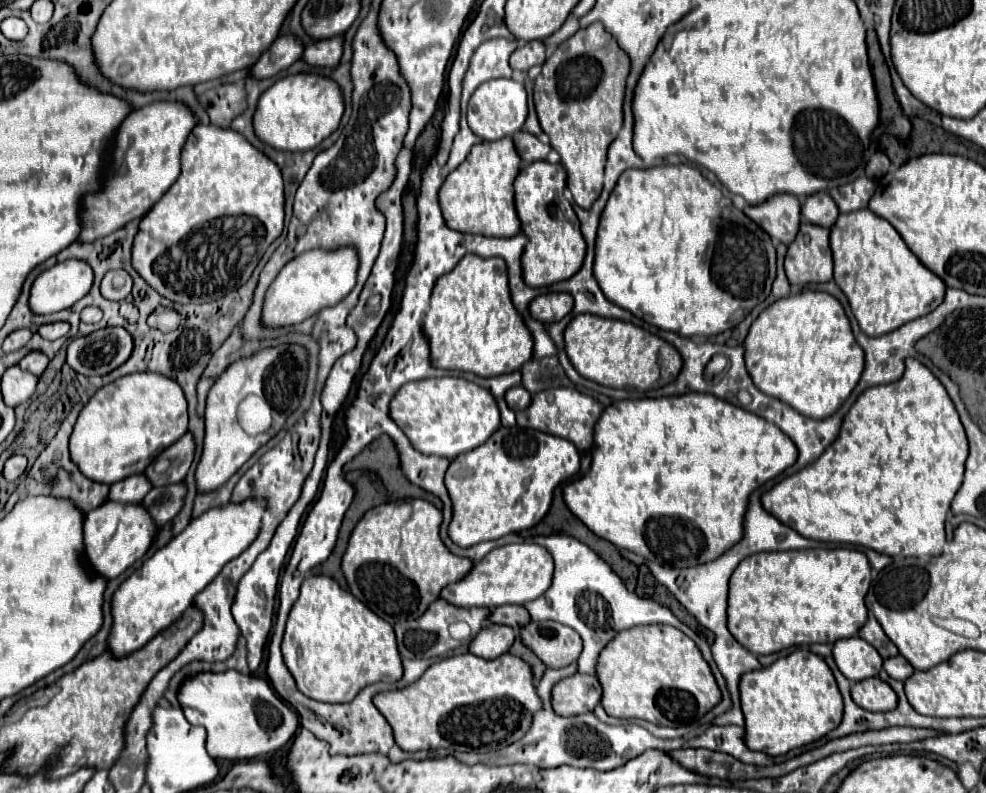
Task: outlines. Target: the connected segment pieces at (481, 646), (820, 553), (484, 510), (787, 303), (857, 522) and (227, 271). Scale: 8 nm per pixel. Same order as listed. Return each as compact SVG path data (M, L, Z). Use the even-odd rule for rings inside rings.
M488 623L482 627L482 631L470 643L470 653L478 655L482 659L496 659L512 647L514 639L516 639L516 633L512 627Z
M804 549L804 551L770 551L770 553L756 553L748 559L744 559L730 579L730 593L728 593L728 629L730 633L754 655L770 655L778 653L782 649L788 649L792 645L810 645L810 643L836 643L838 639L848 639L852 635L858 635L864 621L868 621L868 609L864 605L864 597L870 589L870 575L872 567L868 563L868 557L854 549L842 549L842 555L836 549Z
M500 427L484 445L458 455L446 471L444 481L454 503L450 539L472 547L538 525L552 505L554 489L578 471L580 455L570 441L534 429Z
M804 291L798 295L778 299L752 323L744 347L746 367L756 387L766 395L786 401L806 417L824 419L836 413L858 385L860 373L864 373L864 351L860 349L860 345L856 345L844 307L830 293Z
M906 359L906 371L900 381L888 383L888 385L878 385L866 389L858 401L852 405L848 415L842 421L842 429L838 439L814 461L810 463L804 471L798 471L786 479L782 479L776 487L772 487L768 493L762 495L762 505L768 513L772 513L776 519L782 523L790 525L796 529L800 535L816 541L832 541L832 543L852 543L852 545L864 545L868 549L874 549L884 555L904 555L904 557L924 557L924 555L940 555L942 547L946 543L946 517L950 511L952 497L958 493L962 479L964 479L964 461L968 459L968 437L964 431L964 425L960 421L960 415L956 413L956 407L952 399L948 397L944 385L932 375L928 367L924 367L916 359Z
M198 125L190 133L190 137L188 137L188 141L186 141L186 145L182 149L182 173L180 173L180 179L168 189L168 193L164 193L164 197L144 215L144 219L140 223L140 231L138 231L134 247L132 247L132 265L146 279L146 283L150 283L160 295L164 295L170 301L176 301L176 303L208 303L208 301L220 299L226 293L240 289L248 281L248 277L256 269L258 261L262 259L262 255L266 253L270 243L276 237L280 237L280 233L284 229L284 201L286 199L284 199L282 171L270 157L266 157L260 149L256 149L252 143L248 143L248 139L242 133L238 133L238 131L230 129L230 127L220 129L216 125Z

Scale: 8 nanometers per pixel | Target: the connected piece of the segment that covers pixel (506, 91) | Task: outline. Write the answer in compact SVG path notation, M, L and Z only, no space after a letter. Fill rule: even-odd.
M492 79L482 83L468 103L468 125L484 141L512 137L528 119L528 93L522 83L514 79Z

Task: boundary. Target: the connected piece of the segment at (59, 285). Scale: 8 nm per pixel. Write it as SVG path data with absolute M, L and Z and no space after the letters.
M66 259L38 275L30 289L30 309L34 313L56 313L72 307L92 287L94 273L86 261Z

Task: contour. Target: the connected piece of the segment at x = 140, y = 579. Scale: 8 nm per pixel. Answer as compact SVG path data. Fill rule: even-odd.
M248 499L242 503L226 503L222 507L212 507L206 513L202 513L200 517L192 519L190 525L180 535L176 535L166 547L158 549L150 559L146 559L144 565L138 571L134 571L114 593L114 599L112 599L114 627L112 627L110 641L108 641L110 651L116 657L124 657L124 655L144 647L144 643L148 643L152 637L156 637L156 633L160 633L168 625L172 625L192 605L194 597L208 583L212 583L212 579L222 571L222 567L228 561L240 557L240 553L244 553L252 545L252 541L256 541L266 511L268 511L268 507L266 507L264 499Z

